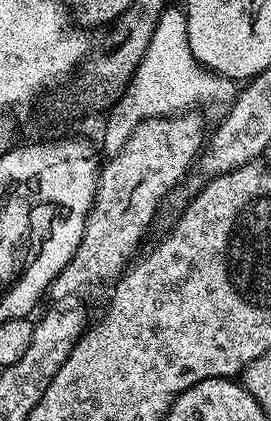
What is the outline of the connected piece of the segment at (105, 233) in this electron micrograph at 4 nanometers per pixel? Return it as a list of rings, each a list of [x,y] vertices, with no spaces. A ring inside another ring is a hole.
[[[185,111],[171,117],[155,117],[154,119],[146,119],[142,123],[138,123],[138,127],[134,127],[134,133],[130,135],[130,139],[126,139],[126,144],[122,147],[122,151],[111,154],[111,156],[107,158],[108,162],[105,160],[103,164],[101,164],[100,176],[96,178],[96,194],[94,195],[94,203],[92,204],[91,211],[88,212],[86,227],[84,228],[84,234],[82,235],[82,243],[78,243],[78,251],[74,251],[74,255],[70,259],[70,263],[66,263],[66,267],[63,271],[56,276],[56,282],[53,283],[51,288],[51,292],[53,294],[57,293],[60,297],[68,297],[71,293],[84,293],[87,289],[94,288],[95,285],[108,285],[107,287],[112,287],[120,280],[122,274],[129,268],[130,262],[133,260],[132,252],[139,247],[140,240],[143,239],[144,235],[148,231],[148,228],[151,227],[152,220],[155,219],[156,212],[159,211],[160,204],[164,201],[164,196],[166,196],[167,193],[183,179],[184,172],[186,172],[191,165],[193,168],[194,162],[197,160],[198,150],[201,148],[201,145],[206,139],[206,129],[204,133],[205,118],[203,116],[200,118],[196,113],[199,112]]]

